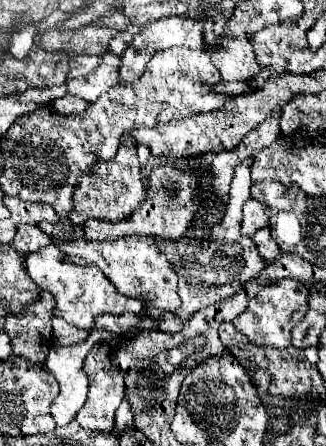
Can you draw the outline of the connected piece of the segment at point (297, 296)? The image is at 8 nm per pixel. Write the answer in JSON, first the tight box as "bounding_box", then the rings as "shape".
{"bounding_box":[233,279,307,347],"shape":[[[281,279],[275,283],[265,285],[247,305],[245,313],[241,313],[233,325],[241,331],[253,345],[273,345],[273,347],[287,347],[291,343],[291,329],[303,321],[307,313],[307,291],[303,283],[293,279]]]}

